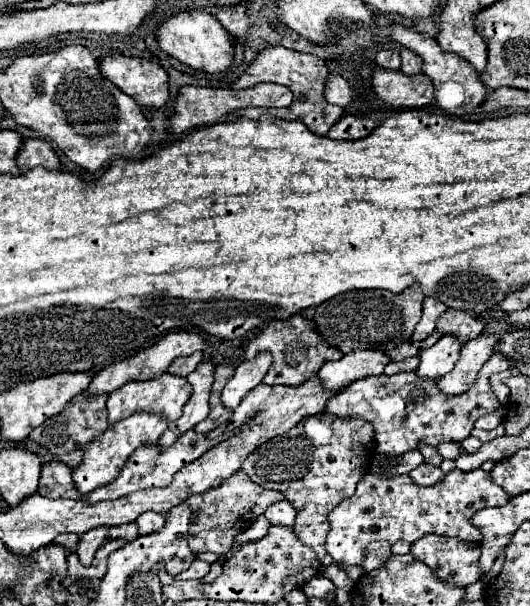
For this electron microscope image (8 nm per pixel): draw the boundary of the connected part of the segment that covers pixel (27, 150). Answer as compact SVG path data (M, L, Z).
M24 139L24 145L22 145L16 161L18 161L18 167L22 173L30 171L32 167L46 167L50 171L60 169L56 151L44 139Z

